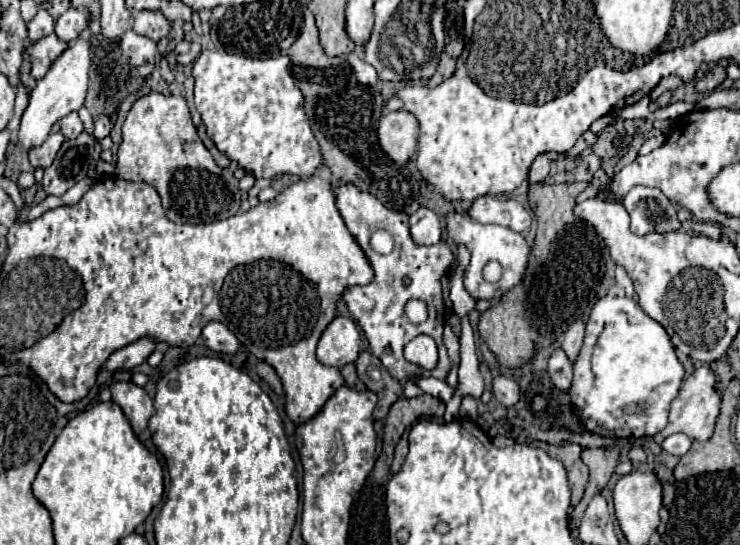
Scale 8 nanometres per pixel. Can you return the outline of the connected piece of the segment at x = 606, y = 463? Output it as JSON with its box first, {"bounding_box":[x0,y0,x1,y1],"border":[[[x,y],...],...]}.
{"bounding_box":[571,448,619,528],"border":[[[585,448],[581,452],[581,460],[589,468],[589,484],[587,484],[583,500],[575,506],[575,510],[571,514],[573,528],[577,528],[581,524],[583,512],[587,510],[587,504],[591,502],[591,498],[607,486],[615,466],[619,464],[619,450],[617,448]]]}

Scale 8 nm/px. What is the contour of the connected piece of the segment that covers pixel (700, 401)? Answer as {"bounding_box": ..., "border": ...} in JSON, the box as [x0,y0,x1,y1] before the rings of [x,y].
{"bounding_box":[653,364,721,444],"border":[[[703,364],[701,368],[697,368],[689,378],[685,378],[675,402],[671,404],[671,412],[669,412],[669,422],[665,426],[663,432],[655,434],[653,440],[657,444],[661,444],[667,436],[671,434],[677,434],[677,432],[683,432],[687,434],[691,440],[699,440],[699,442],[705,442],[707,438],[711,438],[713,434],[713,428],[715,428],[715,420],[717,420],[717,414],[719,414],[719,398],[721,398],[721,392],[715,388],[719,382],[717,374],[707,366]]]}

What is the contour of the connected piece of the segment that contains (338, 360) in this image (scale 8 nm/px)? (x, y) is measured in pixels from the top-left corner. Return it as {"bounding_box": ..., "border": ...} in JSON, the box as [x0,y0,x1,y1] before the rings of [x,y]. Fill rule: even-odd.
{"bounding_box":[317,316,361,368],"border":[[[337,316],[323,332],[317,346],[317,360],[325,366],[343,368],[359,356],[361,334],[351,318]]]}

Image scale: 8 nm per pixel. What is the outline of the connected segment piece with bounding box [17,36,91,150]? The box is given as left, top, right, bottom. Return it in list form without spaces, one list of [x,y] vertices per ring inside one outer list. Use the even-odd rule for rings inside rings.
[[[79,36],[51,64],[47,76],[43,80],[39,80],[37,86],[29,94],[29,106],[25,108],[23,118],[21,118],[19,142],[17,142],[23,150],[31,150],[35,146],[41,146],[47,140],[55,122],[59,122],[63,116],[67,116],[71,112],[79,112],[79,108],[85,104],[89,66],[91,66],[91,44]]]

